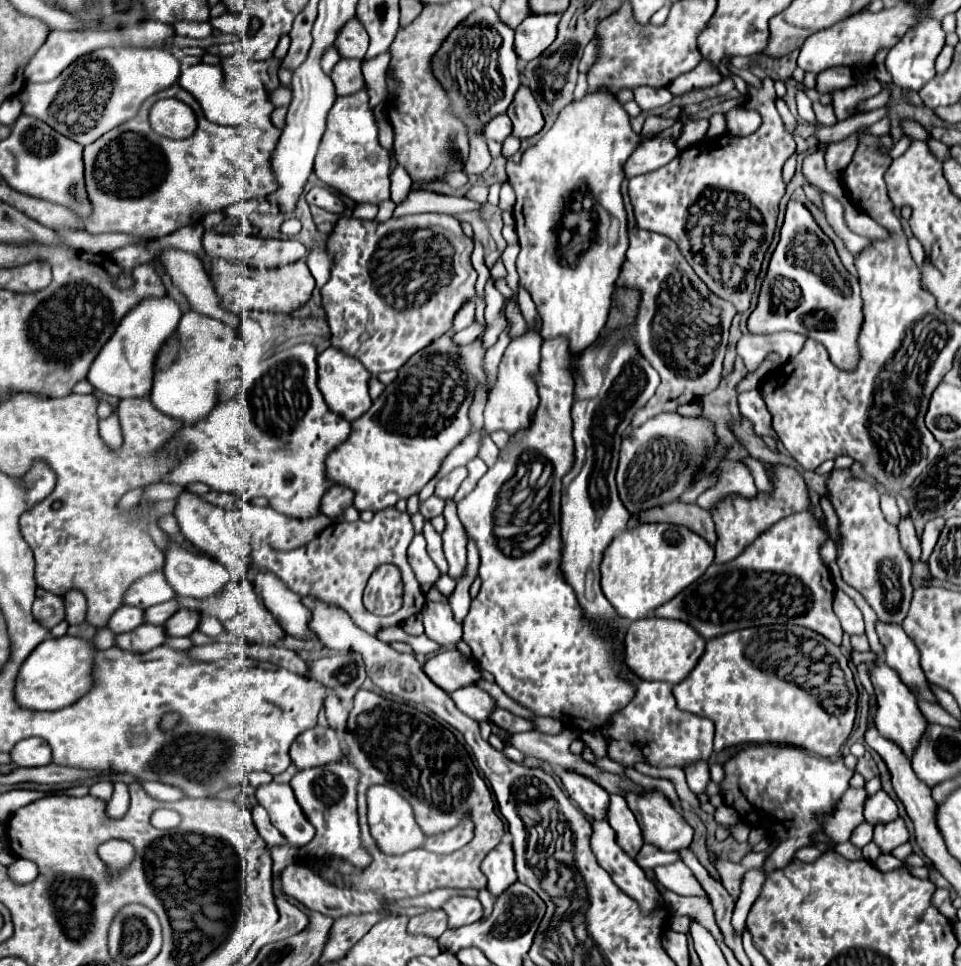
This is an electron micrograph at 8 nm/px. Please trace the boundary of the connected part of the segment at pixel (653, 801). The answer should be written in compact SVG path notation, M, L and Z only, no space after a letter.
M653 791L653 793L647 793L645 797L627 797L627 803L629 803L629 809L633 811L633 815L637 817L637 823L641 825L643 843L655 845L661 851L679 851L691 843L693 829L685 823L683 815L667 801L665 795Z

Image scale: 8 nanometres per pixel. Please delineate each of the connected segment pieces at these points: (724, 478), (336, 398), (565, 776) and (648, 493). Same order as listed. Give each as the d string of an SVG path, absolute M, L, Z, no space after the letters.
M723 459L717 465L720 465L718 473L715 473L717 483L697 497L699 507L709 509L715 501L719 501L729 493L741 493L743 497L753 497L753 493L757 493L753 477L741 461Z
M335 347L325 349L325 351L319 355L317 363L319 363L317 387L319 387L319 391L323 393L323 399L325 399L327 407L329 407L333 413L337 413L337 415L341 415L343 419L347 419L347 421L353 421L353 419L361 417L361 415L369 409L369 405L371 405L371 397L369 397L369 391L367 391L367 381L369 381L371 373L369 373L357 359L353 359L353 357L345 355L345 353L341 353L341 351L335 349Z
M561 771L559 777L569 797L583 809L585 815L589 815L591 819L599 819L599 821L607 819L609 793L605 793L605 789L601 789L587 777L581 777L571 771Z
M661 413L653 419L649 419L645 425L633 429L629 437L623 439L621 451L619 451L619 467L617 467L617 489L623 505L629 513L639 513L643 509L651 509L663 503L669 503L673 499L679 499L683 491L689 487L695 471L701 467L703 457L709 453L709 447L713 445L713 425L705 419L687 419L677 413Z

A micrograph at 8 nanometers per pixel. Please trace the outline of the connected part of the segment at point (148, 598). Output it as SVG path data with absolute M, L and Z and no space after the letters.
M151 573L149 577L143 577L141 581L135 581L127 589L127 593L123 597L123 603L139 607L139 609L147 609L151 605L165 603L173 597L175 597L175 593L173 593L173 589L169 589L169 583L165 581L165 575L163 573Z

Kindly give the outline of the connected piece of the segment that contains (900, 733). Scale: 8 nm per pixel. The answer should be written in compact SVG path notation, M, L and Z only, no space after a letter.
M879 659L877 665L869 669L869 673L871 673L871 683L873 683L873 689L875 689L875 695L877 695L877 703L879 703L877 717L875 717L877 731L885 739L893 741L909 759L913 759L913 753L917 751L917 745L921 743L921 737L925 735L925 729L927 729L927 719L921 713L921 709L917 705L917 699L901 683L901 679L897 677L897 673L893 673L893 669L889 669L885 665L883 659Z

